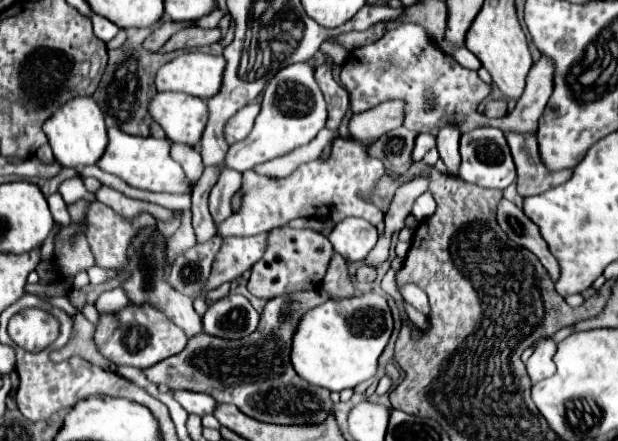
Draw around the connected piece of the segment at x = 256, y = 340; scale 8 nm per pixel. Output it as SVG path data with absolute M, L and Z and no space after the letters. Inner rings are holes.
M324 289L278 295L266 303L258 329L248 337L230 341L202 331L188 339L184 351L144 369L144 373L156 385L164 383L170 389L208 393L218 403L232 403L244 415L264 423L318 425L334 411L334 403L326 389L298 377L290 361L290 351L302 315L328 299L330 295Z

